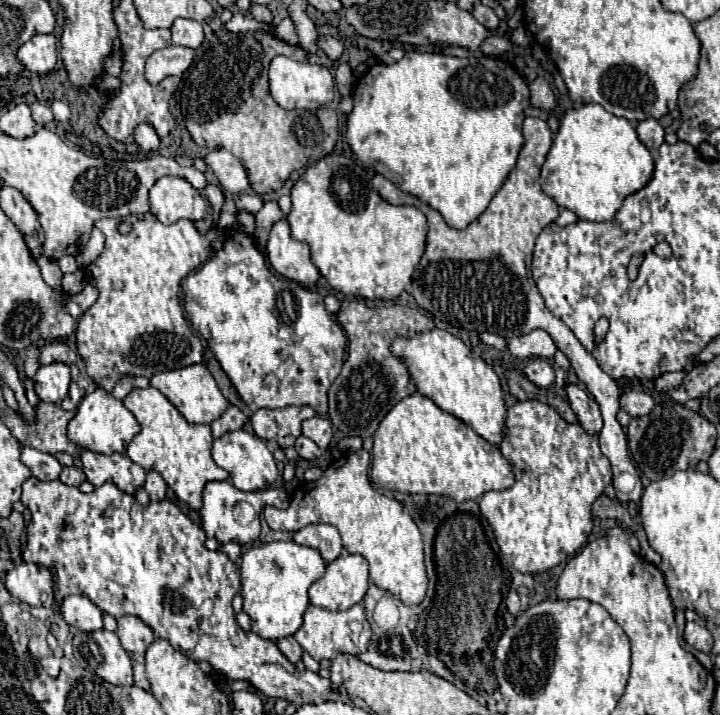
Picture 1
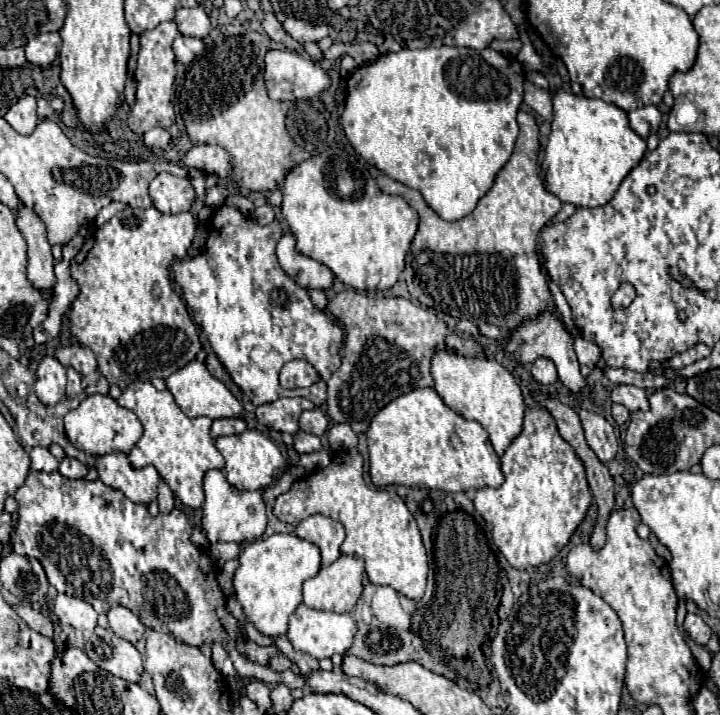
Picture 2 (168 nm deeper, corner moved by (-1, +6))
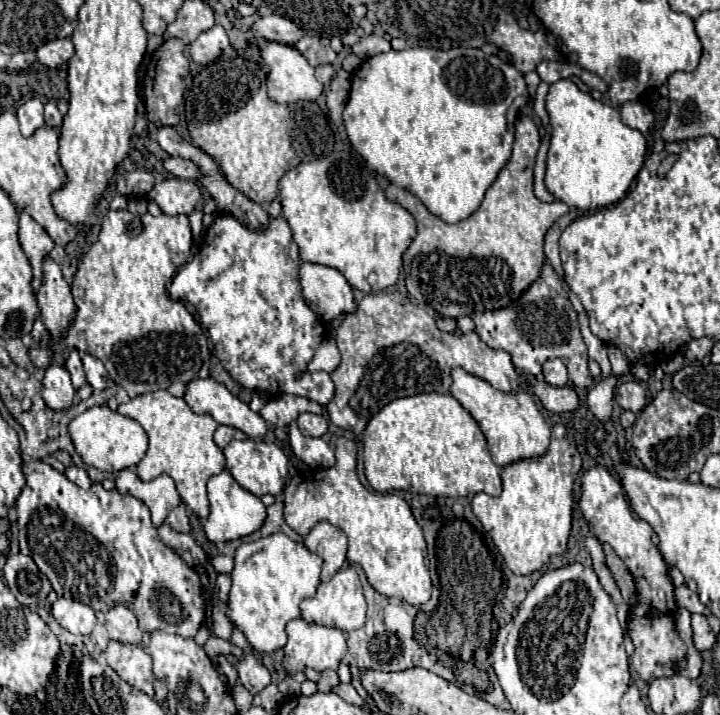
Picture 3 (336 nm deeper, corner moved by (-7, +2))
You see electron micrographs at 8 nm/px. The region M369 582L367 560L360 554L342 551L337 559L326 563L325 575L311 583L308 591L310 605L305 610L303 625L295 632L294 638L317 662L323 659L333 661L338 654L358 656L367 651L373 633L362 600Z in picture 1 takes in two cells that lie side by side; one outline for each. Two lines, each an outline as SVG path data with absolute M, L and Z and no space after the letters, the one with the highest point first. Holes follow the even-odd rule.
M342 551L337 559L326 563L325 575L311 583L310 605L332 611L345 611L362 602L370 579L368 563L360 554Z
M362 602L345 611L332 611L309 605L303 616L303 625L294 634L295 640L303 650L317 662L323 659L333 661L338 654L361 655L367 651L372 636L371 624L367 621Z

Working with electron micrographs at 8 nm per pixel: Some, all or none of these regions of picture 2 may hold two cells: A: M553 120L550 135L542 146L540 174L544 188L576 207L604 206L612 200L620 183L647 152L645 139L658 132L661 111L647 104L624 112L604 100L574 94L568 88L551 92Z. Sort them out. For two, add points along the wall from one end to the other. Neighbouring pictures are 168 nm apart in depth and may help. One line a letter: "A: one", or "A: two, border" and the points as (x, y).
A: two, border (627, 112), (629, 125), (644, 139)

